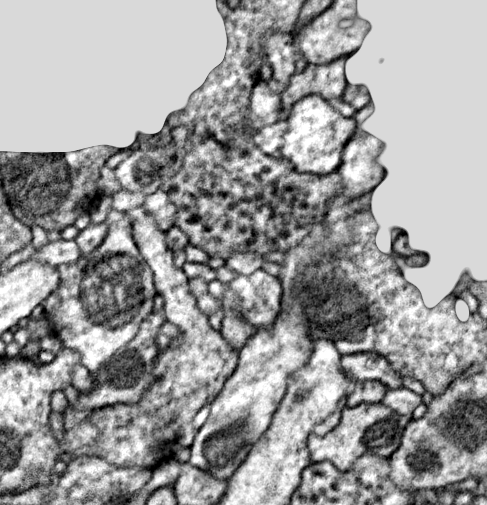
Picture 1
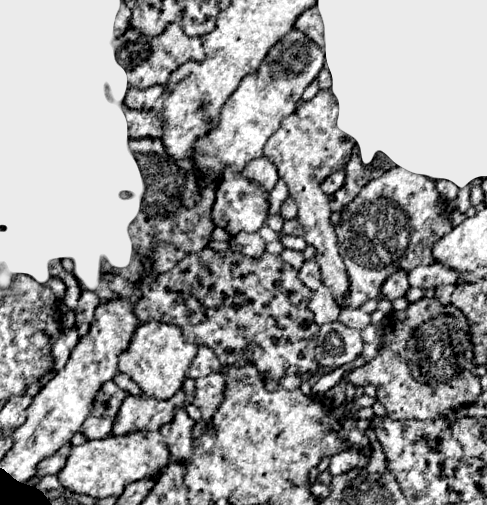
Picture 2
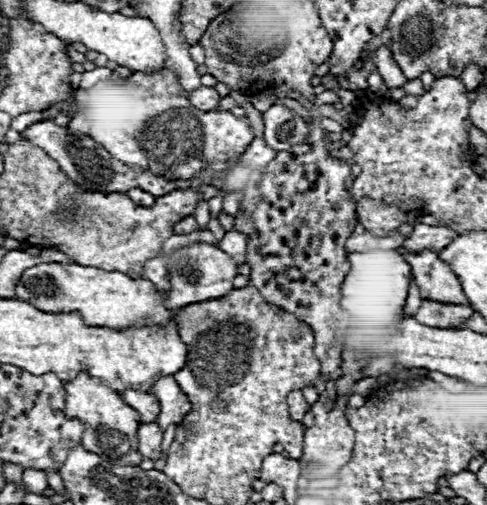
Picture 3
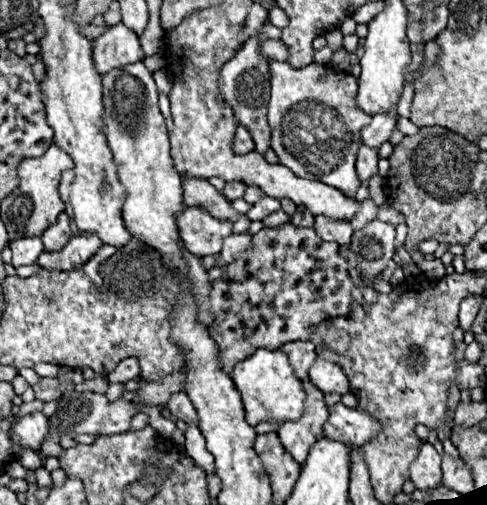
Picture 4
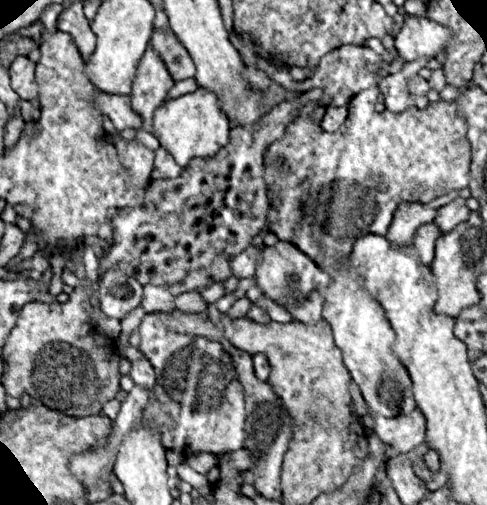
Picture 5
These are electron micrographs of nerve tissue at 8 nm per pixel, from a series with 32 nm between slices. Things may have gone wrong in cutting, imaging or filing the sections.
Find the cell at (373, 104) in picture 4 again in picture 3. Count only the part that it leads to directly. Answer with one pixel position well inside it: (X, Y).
(133, 42)

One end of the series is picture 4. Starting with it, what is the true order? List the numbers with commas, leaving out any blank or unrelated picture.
4, 1, 2, 5, 3

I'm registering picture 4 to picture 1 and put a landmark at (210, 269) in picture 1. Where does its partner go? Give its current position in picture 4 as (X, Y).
(257, 218)

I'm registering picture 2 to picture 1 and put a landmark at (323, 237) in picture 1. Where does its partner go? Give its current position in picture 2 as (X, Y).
(163, 257)

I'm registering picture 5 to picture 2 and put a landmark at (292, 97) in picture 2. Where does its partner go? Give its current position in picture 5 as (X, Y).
(356, 369)

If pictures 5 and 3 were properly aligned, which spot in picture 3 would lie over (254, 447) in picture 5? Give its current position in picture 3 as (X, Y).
(81, 144)

